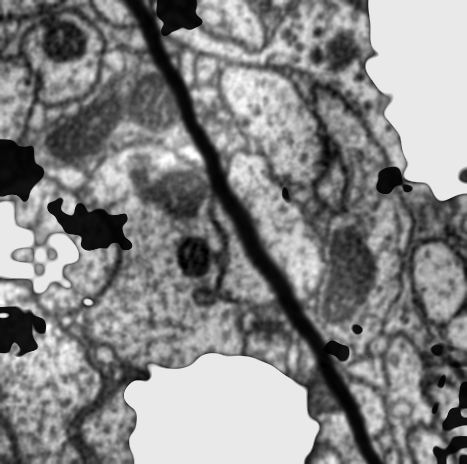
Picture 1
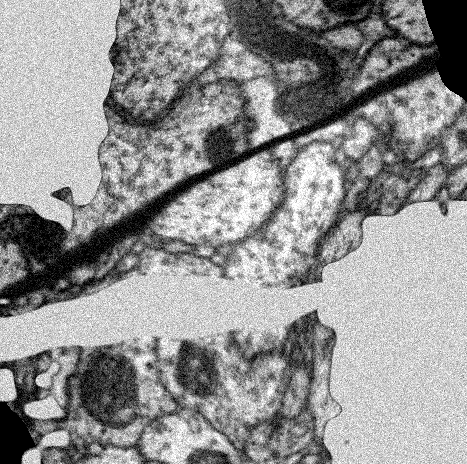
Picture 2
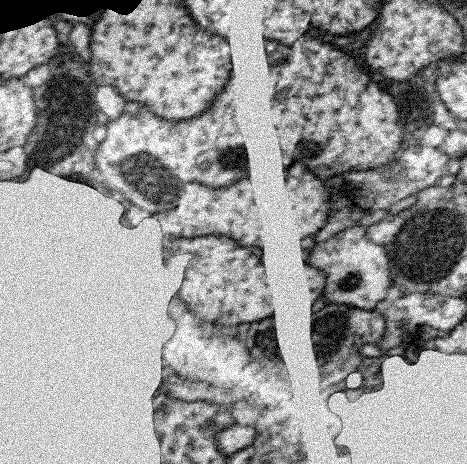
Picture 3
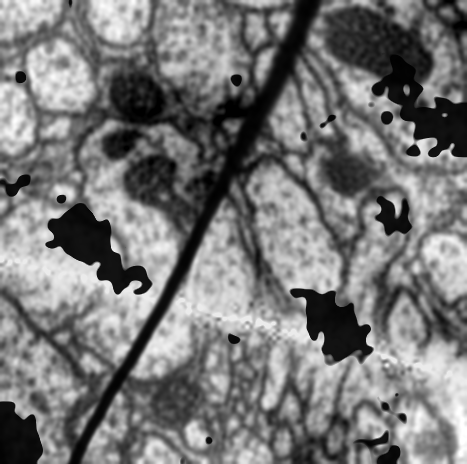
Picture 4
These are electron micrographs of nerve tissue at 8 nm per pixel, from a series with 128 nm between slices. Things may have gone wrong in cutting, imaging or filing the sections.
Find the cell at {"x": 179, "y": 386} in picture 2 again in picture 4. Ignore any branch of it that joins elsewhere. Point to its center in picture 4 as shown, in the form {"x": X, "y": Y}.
{"x": 275, "y": 380}

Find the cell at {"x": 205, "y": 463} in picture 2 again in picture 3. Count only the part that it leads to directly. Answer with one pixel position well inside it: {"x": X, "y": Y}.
{"x": 439, "y": 311}

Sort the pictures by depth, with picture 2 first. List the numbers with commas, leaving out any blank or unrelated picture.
2, 3, 1, 4

